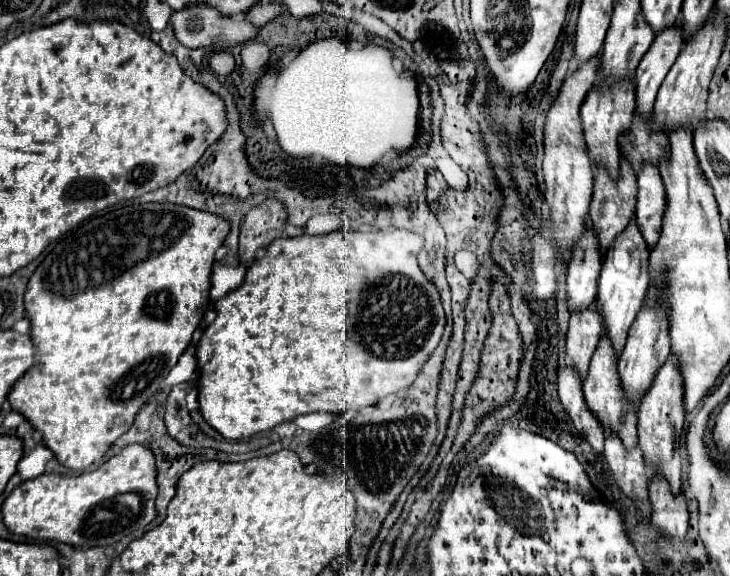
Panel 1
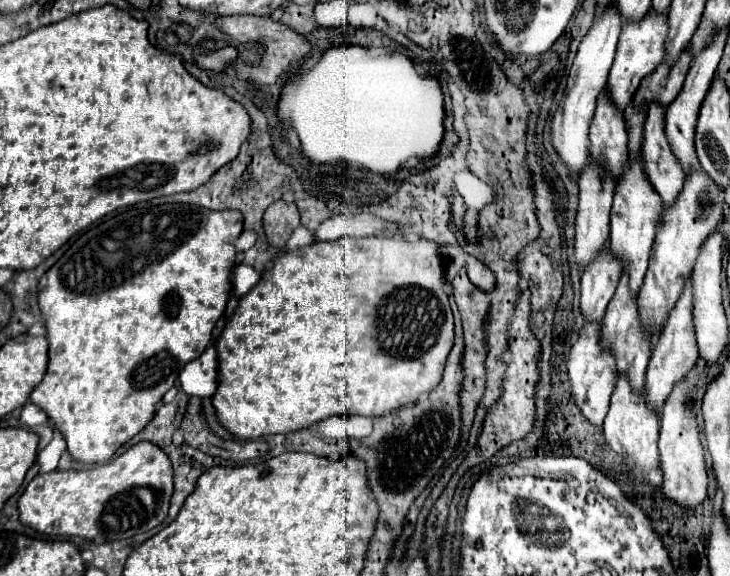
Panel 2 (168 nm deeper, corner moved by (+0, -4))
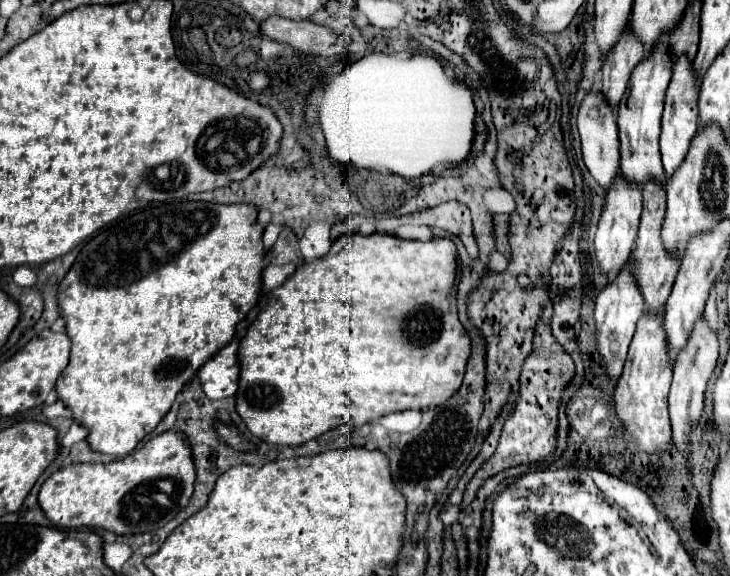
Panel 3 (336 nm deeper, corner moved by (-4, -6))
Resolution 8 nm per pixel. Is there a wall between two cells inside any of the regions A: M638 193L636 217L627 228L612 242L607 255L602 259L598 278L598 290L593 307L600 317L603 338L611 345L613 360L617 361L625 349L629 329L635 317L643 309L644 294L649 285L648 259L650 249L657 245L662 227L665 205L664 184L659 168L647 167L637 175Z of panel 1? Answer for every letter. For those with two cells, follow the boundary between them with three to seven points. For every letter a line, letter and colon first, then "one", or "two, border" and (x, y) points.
A: two, border (635, 218), (635, 224), (649, 249)

